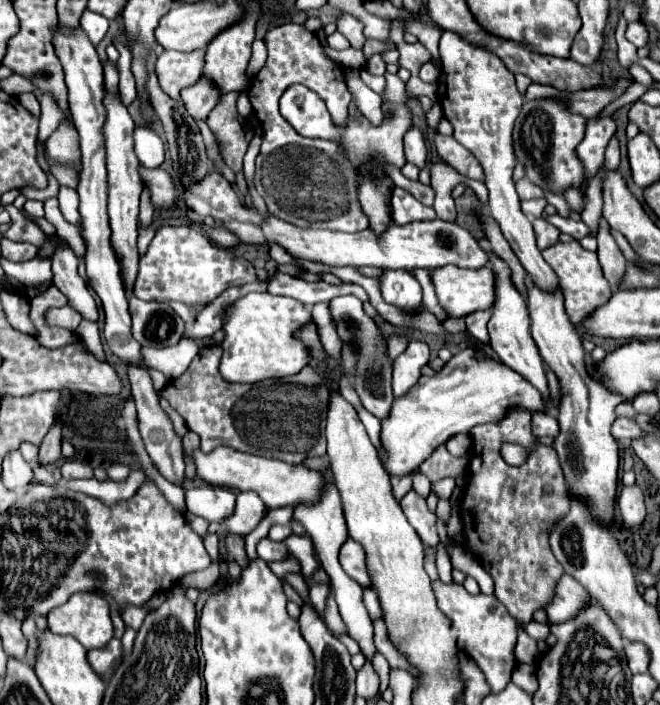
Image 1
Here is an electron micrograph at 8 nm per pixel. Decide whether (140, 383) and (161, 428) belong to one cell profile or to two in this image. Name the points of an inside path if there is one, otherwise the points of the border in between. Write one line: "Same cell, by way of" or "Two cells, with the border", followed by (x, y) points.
Same cell, by way of (152, 405)

